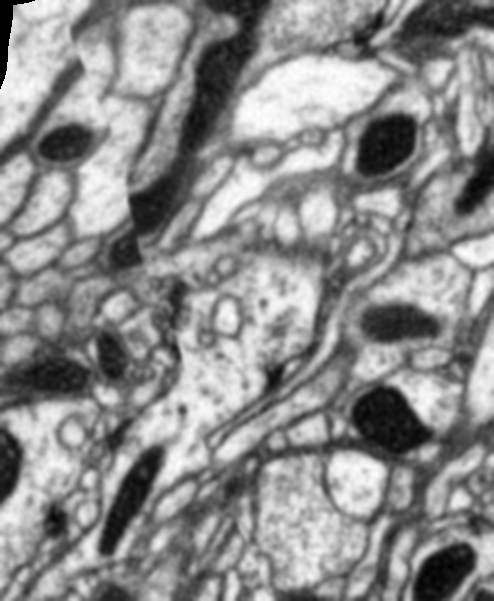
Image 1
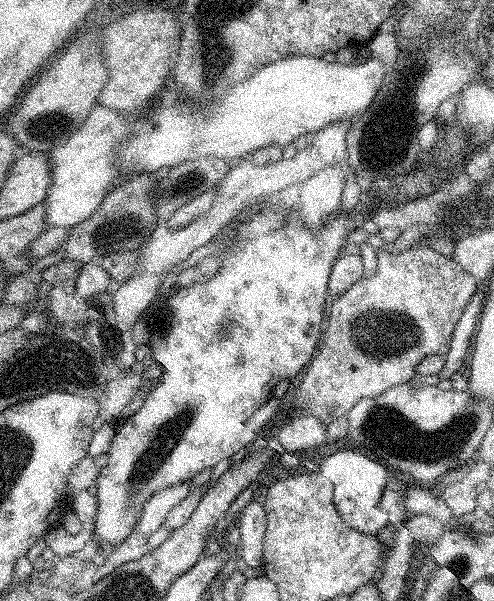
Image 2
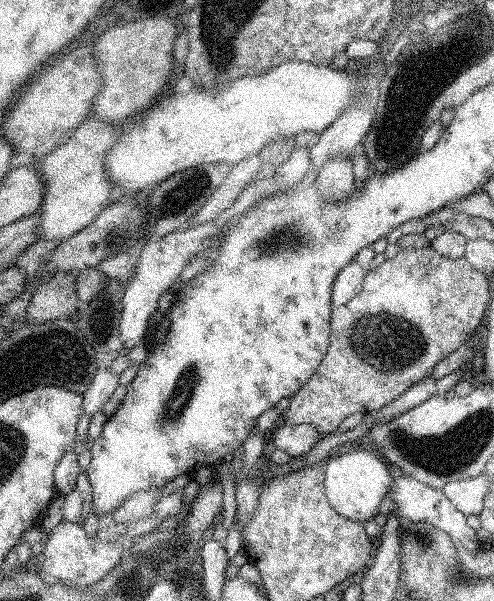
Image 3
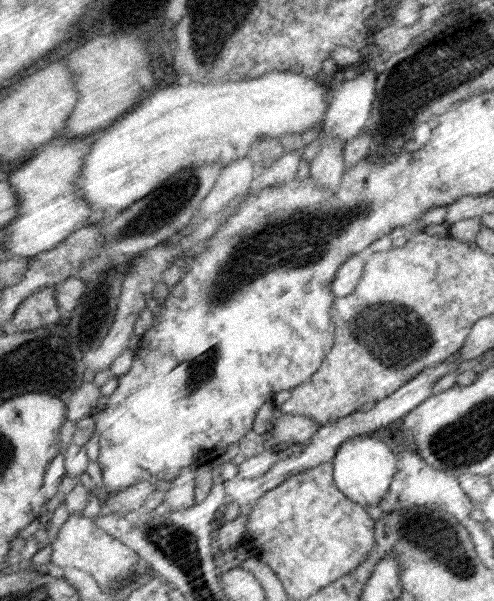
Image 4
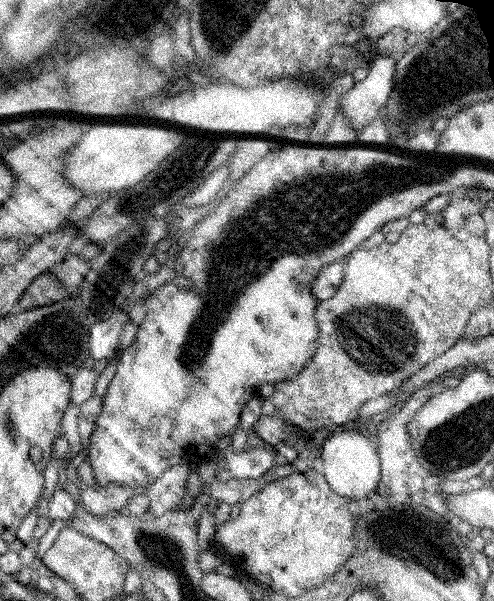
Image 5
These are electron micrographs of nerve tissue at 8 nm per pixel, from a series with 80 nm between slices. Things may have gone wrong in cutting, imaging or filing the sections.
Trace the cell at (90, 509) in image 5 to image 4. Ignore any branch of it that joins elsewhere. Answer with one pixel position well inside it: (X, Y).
(133, 498)

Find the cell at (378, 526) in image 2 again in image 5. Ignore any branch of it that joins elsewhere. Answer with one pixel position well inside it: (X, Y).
(352, 466)

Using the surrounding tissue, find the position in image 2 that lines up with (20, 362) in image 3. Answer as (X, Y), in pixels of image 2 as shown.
(28, 368)

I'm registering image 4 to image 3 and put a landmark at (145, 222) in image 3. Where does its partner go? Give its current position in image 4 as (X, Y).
(135, 232)

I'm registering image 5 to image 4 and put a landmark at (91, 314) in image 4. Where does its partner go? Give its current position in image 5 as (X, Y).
(102, 291)

